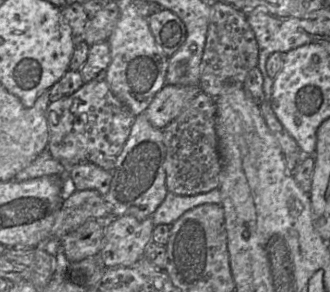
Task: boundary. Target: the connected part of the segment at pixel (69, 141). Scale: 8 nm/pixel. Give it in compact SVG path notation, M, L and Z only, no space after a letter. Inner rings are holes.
M105 80L86 82L73 94L49 103L47 148L64 166L87 161L92 152L117 157L130 135L134 119L135 115L114 95Z

